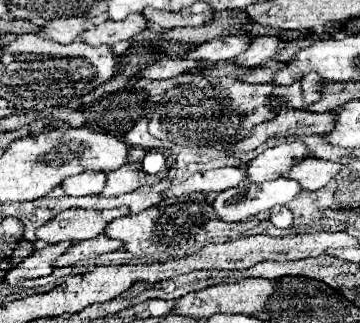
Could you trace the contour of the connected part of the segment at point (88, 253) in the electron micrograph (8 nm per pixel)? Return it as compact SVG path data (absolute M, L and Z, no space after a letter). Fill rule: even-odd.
M99 235L95 239L87 239L87 241L77 241L55 261L55 267L67 267L67 265L73 265L75 261L91 259L91 257L97 257L103 253L111 253L121 247L123 247L123 243L103 237L103 235Z

